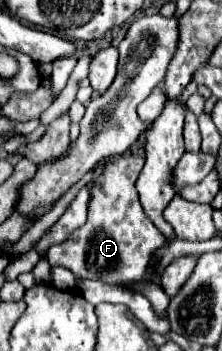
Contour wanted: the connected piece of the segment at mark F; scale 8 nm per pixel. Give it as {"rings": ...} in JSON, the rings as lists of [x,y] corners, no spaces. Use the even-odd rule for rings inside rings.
{"rings":[[[124,153],[120,157],[114,157],[106,163],[104,173],[94,181],[90,189],[90,203],[88,203],[88,219],[82,227],[74,229],[62,243],[52,245],[46,251],[46,257],[50,265],[64,265],[80,279],[98,279],[108,285],[120,285],[120,283],[136,283],[138,277],[144,277],[146,265],[150,263],[150,257],[156,249],[164,247],[162,233],[148,221],[144,215],[144,209],[138,201],[136,193],[136,177],[140,175],[140,169],[144,167],[144,157],[134,157],[130,153]]]}

